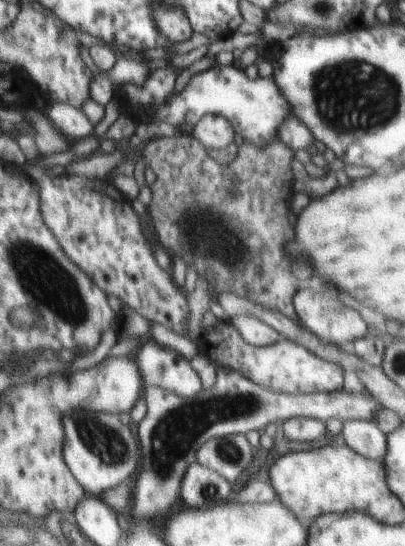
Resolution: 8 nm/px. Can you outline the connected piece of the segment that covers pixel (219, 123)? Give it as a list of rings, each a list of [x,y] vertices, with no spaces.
[[[222,115],[203,116],[196,124],[192,135],[211,149],[223,149],[230,146],[234,140],[235,128],[233,124]]]

